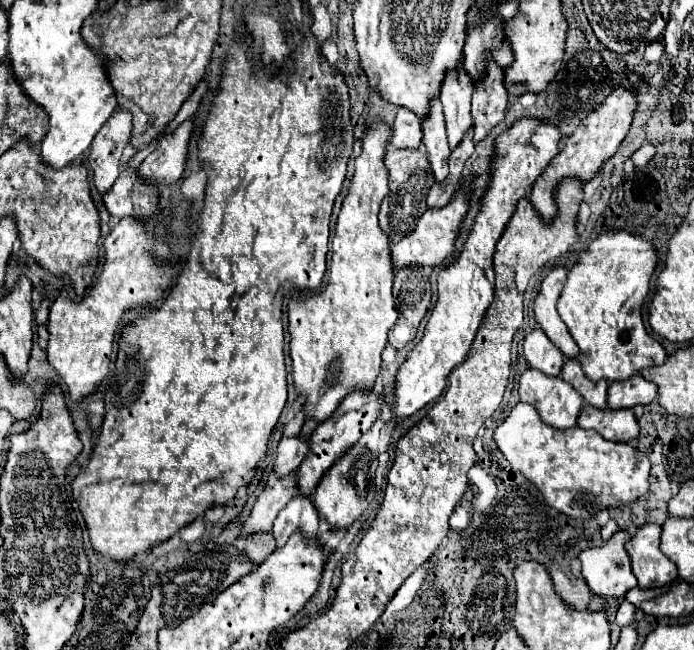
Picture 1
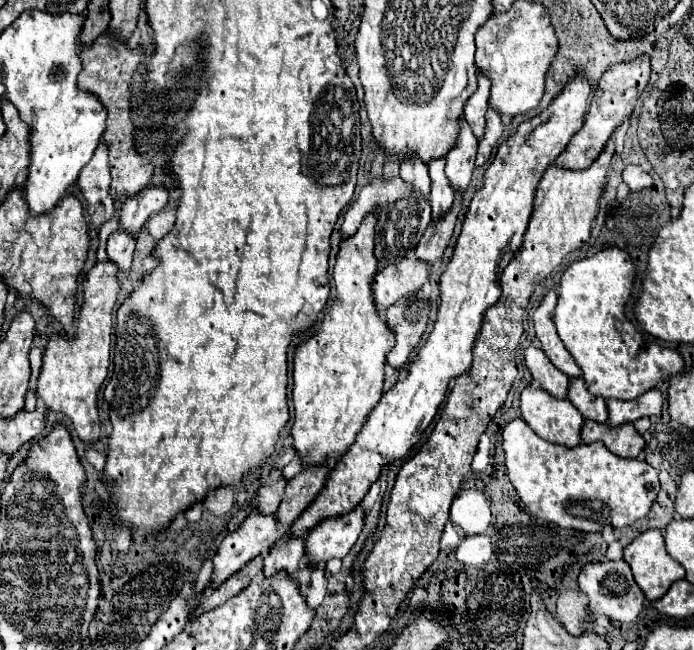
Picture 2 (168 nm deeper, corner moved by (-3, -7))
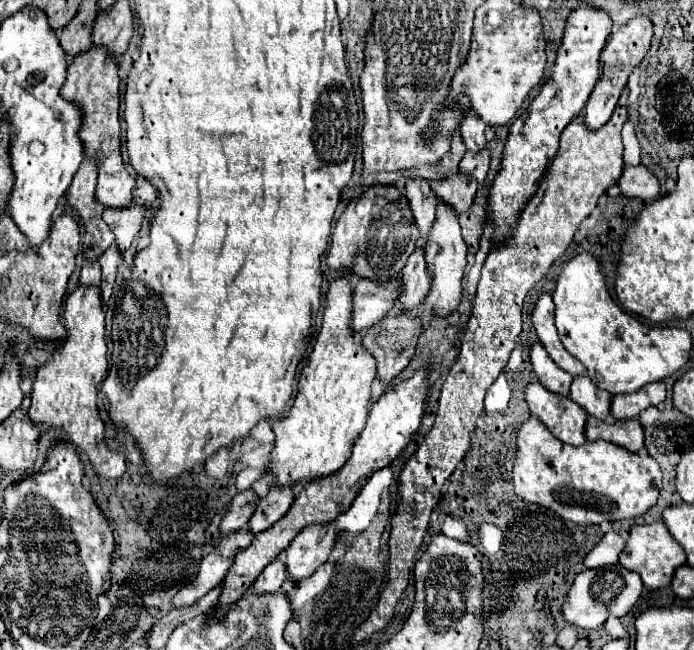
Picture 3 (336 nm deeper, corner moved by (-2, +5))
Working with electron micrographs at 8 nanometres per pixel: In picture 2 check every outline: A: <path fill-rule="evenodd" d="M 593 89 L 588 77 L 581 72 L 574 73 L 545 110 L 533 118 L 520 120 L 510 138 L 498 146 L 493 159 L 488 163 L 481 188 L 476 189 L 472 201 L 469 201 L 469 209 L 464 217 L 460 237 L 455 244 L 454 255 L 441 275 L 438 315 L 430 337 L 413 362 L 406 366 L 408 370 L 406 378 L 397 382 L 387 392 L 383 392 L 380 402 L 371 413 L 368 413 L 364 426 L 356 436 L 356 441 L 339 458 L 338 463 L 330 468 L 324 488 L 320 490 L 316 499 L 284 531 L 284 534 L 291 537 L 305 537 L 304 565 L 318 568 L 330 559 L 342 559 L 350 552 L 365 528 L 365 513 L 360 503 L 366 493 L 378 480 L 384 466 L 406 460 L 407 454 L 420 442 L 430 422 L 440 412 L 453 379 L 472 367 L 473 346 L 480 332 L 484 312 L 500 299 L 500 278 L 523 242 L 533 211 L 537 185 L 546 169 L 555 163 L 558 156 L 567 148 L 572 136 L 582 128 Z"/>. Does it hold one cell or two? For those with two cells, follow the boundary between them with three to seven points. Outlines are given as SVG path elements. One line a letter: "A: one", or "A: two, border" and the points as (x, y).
A: two, border (359, 505), (346, 513), (325, 517), (304, 536)

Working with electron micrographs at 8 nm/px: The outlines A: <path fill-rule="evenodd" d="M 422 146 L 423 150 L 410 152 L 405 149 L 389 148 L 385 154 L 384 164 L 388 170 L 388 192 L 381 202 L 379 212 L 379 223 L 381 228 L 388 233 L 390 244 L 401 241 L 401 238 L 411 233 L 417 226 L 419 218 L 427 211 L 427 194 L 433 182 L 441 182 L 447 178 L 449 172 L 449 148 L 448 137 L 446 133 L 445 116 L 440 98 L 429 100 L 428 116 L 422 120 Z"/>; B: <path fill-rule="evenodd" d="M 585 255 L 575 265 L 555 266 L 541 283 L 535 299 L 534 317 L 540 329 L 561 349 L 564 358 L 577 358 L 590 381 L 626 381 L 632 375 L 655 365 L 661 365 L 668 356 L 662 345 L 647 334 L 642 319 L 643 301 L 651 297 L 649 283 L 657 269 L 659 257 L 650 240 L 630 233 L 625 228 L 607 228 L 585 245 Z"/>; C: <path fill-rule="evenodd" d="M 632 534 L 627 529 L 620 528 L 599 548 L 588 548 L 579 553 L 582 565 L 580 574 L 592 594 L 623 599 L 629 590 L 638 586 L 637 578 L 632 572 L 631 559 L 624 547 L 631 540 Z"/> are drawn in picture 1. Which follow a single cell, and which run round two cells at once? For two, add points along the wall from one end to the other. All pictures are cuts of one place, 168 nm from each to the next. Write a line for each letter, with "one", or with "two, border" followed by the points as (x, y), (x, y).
A: two, border (423, 150), (429, 166), (436, 181)
B: two, border (569, 265), (566, 279), (556, 302), (556, 308), (577, 345), (578, 354), (576, 357)
C: one

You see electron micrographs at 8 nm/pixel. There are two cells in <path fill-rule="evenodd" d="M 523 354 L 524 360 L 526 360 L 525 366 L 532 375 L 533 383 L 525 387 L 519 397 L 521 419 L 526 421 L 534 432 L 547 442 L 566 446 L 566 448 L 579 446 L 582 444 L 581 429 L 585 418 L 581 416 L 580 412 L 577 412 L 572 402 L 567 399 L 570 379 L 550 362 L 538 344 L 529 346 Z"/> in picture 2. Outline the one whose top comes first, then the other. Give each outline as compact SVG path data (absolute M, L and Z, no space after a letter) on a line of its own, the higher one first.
M533 344L523 354L533 382L557 400L567 399L570 379L550 362L541 347Z
M533 382L522 390L519 402L522 413L521 419L526 421L538 436L541 436L547 442L566 446L566 448L575 448L575 446L582 444L581 429L585 418L581 416L580 412L577 412L570 400L557 400Z

